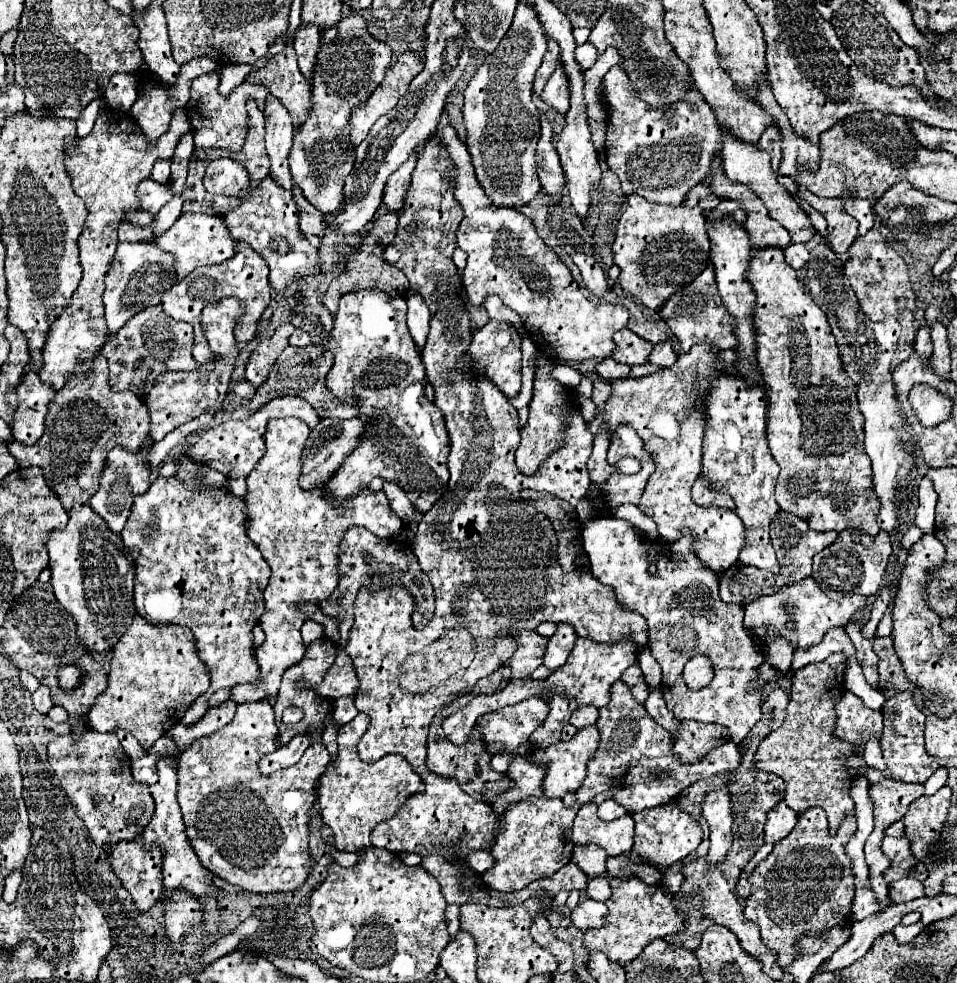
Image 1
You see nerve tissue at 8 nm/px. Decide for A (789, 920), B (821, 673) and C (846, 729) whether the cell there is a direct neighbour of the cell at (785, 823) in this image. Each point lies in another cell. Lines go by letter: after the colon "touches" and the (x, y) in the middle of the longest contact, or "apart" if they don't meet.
A: touches (789, 832)
B: touches (790, 807)
C: apart

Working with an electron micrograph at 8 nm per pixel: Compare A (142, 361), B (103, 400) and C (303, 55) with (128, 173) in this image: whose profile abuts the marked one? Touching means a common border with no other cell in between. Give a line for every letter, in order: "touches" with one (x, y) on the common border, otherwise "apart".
A: touches (103, 344)
B: touches (79, 373)
C: apart

